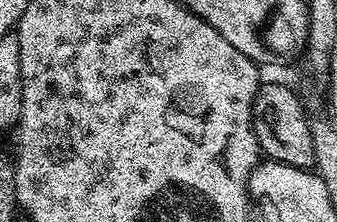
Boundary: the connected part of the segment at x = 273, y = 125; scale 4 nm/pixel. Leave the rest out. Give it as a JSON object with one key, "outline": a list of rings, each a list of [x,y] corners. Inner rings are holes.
{"outline":[[[265,82],[256,94],[252,106],[252,124],[254,133],[260,142],[260,150],[269,160],[294,165],[307,171],[315,168],[316,154],[314,141],[310,133],[309,112],[304,112],[304,103],[288,87],[280,83]]]}

